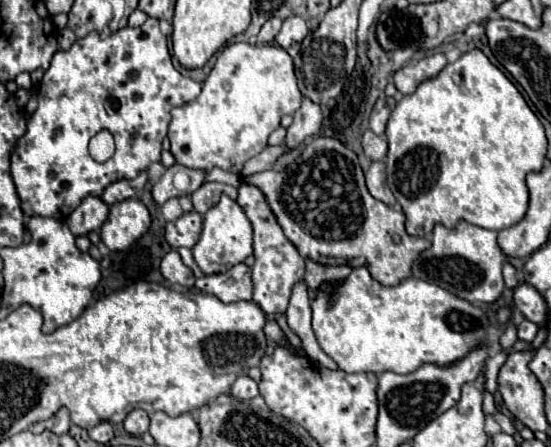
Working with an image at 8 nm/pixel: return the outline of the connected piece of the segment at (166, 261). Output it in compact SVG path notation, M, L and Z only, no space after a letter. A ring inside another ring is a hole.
M171 250L163 258L163 262L161 262L161 274L169 282L173 282L173 284L181 284L181 286L187 286L187 288L193 288L193 284L195 284L195 276L193 276L191 268L183 264L181 256L175 250Z

